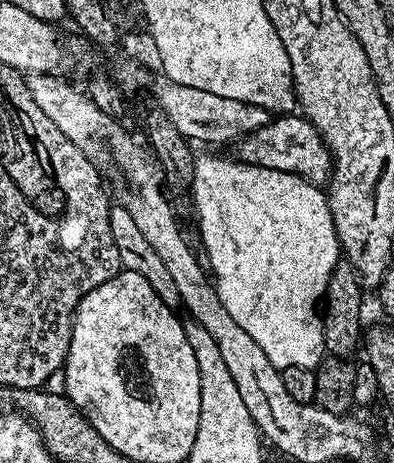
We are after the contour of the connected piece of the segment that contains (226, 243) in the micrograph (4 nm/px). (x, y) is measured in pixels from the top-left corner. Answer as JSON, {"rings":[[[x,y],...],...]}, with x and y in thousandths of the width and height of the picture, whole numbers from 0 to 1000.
{"rings":[[[520,333],[497,350],[500,343],[485,359],[490,454],[500,460],[500,488],[510,495],[510,523],[520,529],[523,544],[530,546],[530,570],[525,566],[525,575],[546,603],[556,648],[566,648],[566,665],[576,665],[576,674],[586,674],[586,685],[594,687],[596,700],[607,700],[607,708],[617,708],[617,717],[627,717],[627,726],[637,726],[637,734],[647,734],[647,743],[657,743],[657,752],[668,752],[668,760],[678,767],[678,778],[688,778],[688,786],[698,786],[703,799],[716,801],[728,795],[802,799],[820,771],[815,743],[820,717],[815,715],[810,663],[817,659],[825,639],[830,605],[840,605],[840,587],[850,564],[850,551],[845,551],[845,540],[850,549],[850,484],[840,475],[835,430],[827,413],[794,402],[779,389],[769,389],[746,376],[708,371],[706,367],[668,363],[665,359],[632,359],[622,350],[607,348],[589,352],[591,384],[581,384],[579,346],[548,341],[541,333]]]}

